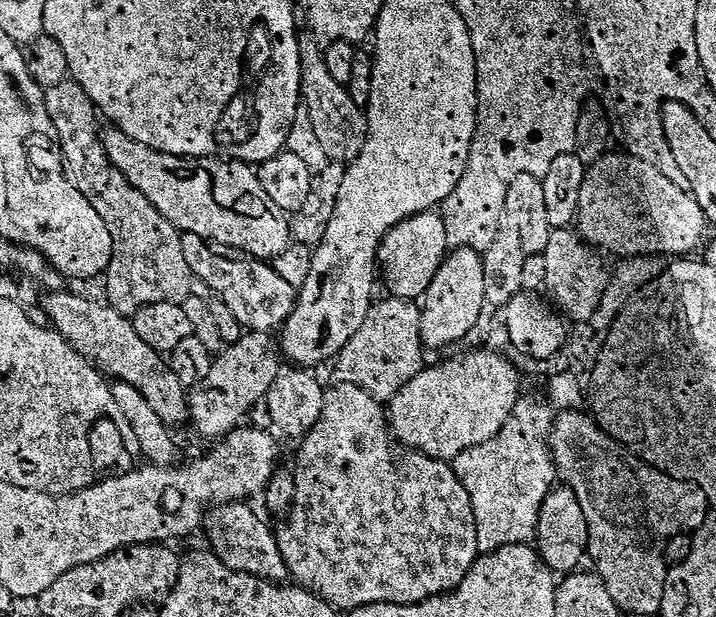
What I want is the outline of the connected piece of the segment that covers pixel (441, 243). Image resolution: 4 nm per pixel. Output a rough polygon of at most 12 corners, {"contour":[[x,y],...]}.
{"contour":[[437,211],[392,228],[382,274],[395,299],[435,287],[452,241]]}

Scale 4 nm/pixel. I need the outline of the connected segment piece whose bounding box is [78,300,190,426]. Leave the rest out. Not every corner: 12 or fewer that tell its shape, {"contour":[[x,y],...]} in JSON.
{"contour":[[93,301],[80,350],[134,385],[168,425],[190,416],[187,387],[113,306]]}

